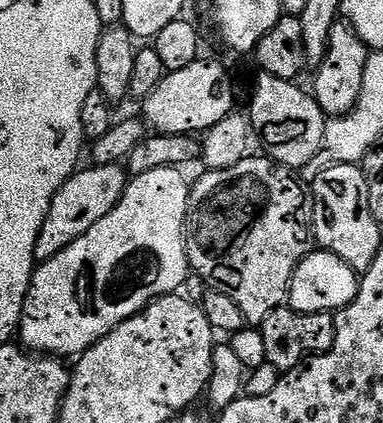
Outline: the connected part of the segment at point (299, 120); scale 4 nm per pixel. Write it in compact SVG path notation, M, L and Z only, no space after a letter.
M257 75L256 89L252 92L252 114L250 124L264 143L263 151L283 168L302 170L309 164L324 146L324 135L328 120L318 106L311 91L304 92L299 83Z

